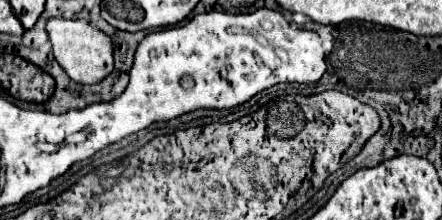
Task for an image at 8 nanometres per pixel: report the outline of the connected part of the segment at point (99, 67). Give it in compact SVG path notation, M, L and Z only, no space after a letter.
M52 17L46 23L48 39L52 43L52 55L58 61L58 65L66 71L66 75L76 83L98 83L102 81L114 67L112 63L112 41L106 33L92 27L84 19L56 19Z

